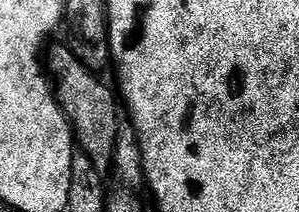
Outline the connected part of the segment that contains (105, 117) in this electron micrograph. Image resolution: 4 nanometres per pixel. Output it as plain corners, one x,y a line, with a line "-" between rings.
68,44
54,45
50,46
50,49
52,48
50,72
53,77
53,72
55,72
54,80
57,82
59,103
63,106
68,120
73,124
76,142
82,152
84,150
91,156
90,162
94,166
110,166
115,156
118,121
121,118
117,99
112,89
102,81
103,77
83,65
70,50

